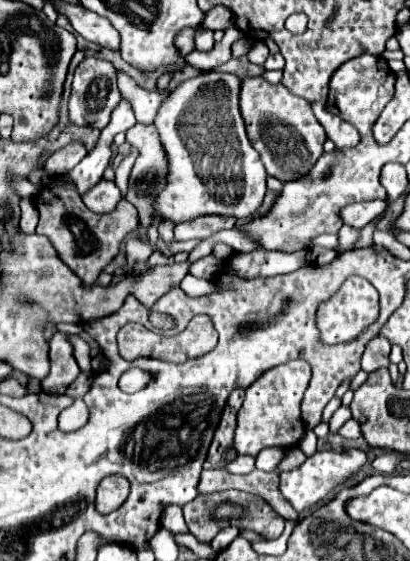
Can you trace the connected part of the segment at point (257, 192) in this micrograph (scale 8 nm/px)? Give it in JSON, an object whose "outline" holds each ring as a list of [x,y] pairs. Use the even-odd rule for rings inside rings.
{"outline":[[[209,72],[181,82],[173,92],[169,92],[155,118],[155,128],[159,130],[161,146],[167,156],[167,176],[165,188],[155,198],[155,210],[161,218],[173,220],[175,224],[187,222],[207,214],[233,216],[245,220],[257,214],[267,192],[265,178],[267,172],[261,164],[259,152],[251,146],[245,130],[245,122],[239,110],[239,90],[241,78],[235,74]],[[199,96],[225,96],[225,116],[231,128],[237,128],[237,138],[181,138],[177,134],[177,120],[185,112],[187,104]]]}

